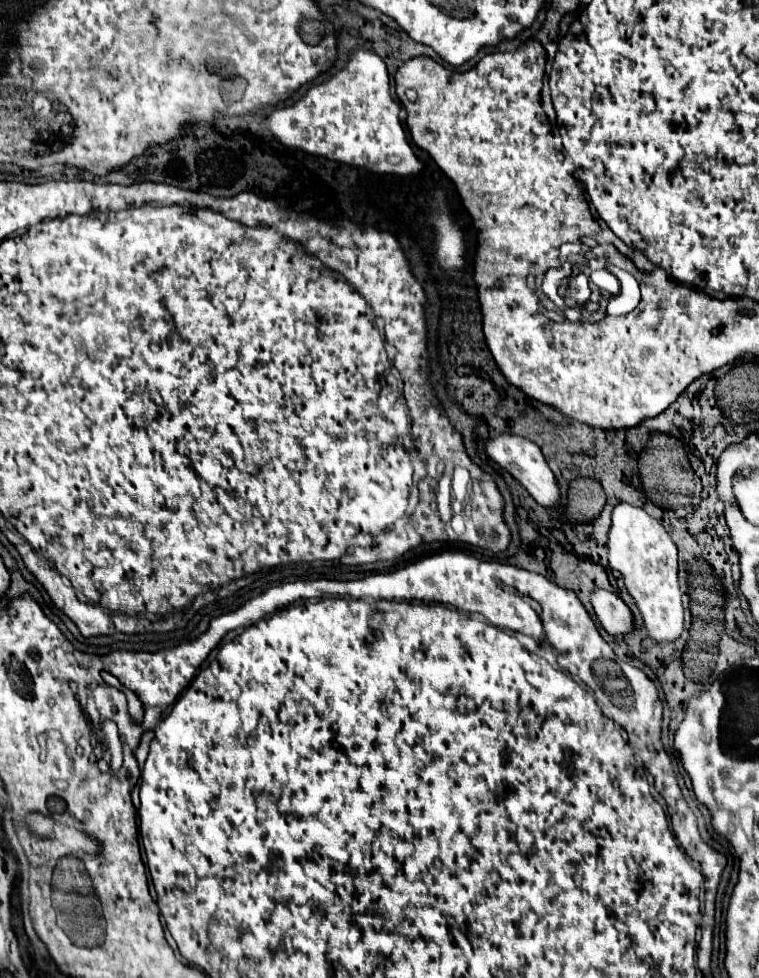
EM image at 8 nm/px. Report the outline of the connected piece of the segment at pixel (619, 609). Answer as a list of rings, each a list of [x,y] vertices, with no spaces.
[[[595,589],[595,593],[591,595],[591,603],[593,603],[599,623],[609,635],[623,637],[623,635],[633,633],[635,629],[633,613],[617,593]]]

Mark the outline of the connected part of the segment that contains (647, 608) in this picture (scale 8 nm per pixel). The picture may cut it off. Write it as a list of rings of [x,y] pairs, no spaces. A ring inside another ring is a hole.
[[[617,505],[609,529],[609,567],[619,571],[635,599],[647,633],[655,641],[675,641],[683,629],[683,605],[677,581],[677,547],[663,525],[641,507]]]

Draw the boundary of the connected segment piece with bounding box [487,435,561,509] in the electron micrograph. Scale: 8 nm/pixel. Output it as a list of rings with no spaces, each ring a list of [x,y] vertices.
[[[499,435],[495,439],[491,439],[487,443],[487,453],[493,461],[497,461],[503,469],[507,469],[527,491],[529,495],[541,505],[541,507],[547,507],[547,509],[555,509],[559,507],[561,503],[561,493],[559,493],[559,485],[557,485],[557,479],[553,475],[553,471],[549,469],[547,461],[543,459],[543,453],[541,449],[529,441],[529,439],[523,439],[523,437],[511,437],[511,435]]]

